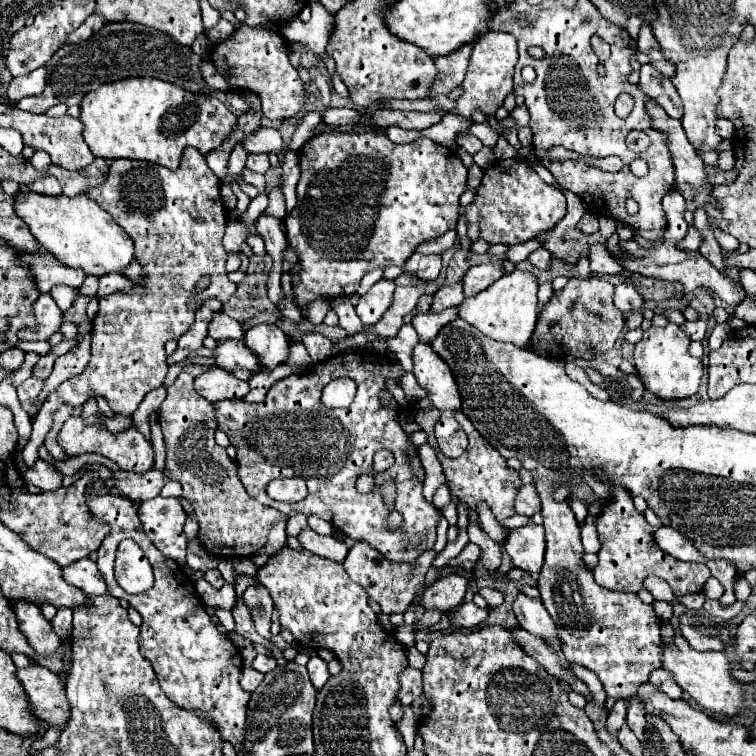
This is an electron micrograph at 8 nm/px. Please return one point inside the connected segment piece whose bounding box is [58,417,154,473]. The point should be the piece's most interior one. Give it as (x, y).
(132, 452)

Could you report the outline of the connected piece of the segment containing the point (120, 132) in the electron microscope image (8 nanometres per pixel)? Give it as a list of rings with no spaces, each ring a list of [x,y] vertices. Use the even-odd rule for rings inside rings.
[[[148,77],[106,83],[86,93],[80,101],[78,119],[84,123],[84,141],[94,157],[142,159],[168,169],[178,169],[186,145],[196,147],[202,155],[220,147],[236,123],[236,115],[216,97],[194,95],[172,83]]]

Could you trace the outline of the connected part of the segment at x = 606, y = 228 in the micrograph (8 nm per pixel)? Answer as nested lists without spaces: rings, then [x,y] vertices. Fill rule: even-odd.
[[[565,190],[563,193],[567,202],[566,215],[554,229],[538,235],[538,239],[544,241],[544,247],[566,265],[576,265],[580,257],[588,257],[590,247],[596,243],[600,243],[608,251],[606,241],[616,231],[617,221],[612,217],[606,217],[602,219],[598,233],[584,235],[576,225],[587,214],[586,205],[571,191]]]

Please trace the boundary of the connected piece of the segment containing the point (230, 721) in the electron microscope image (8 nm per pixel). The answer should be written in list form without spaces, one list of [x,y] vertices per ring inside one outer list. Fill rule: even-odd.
[[[118,495],[86,497],[92,515],[110,523],[112,527],[110,535],[102,541],[98,549],[98,569],[108,585],[108,593],[118,599],[126,599],[142,615],[144,621],[140,625],[140,649],[142,655],[152,663],[162,691],[178,707],[186,711],[196,711],[202,717],[206,717],[218,729],[224,741],[232,743],[234,747],[240,747],[240,743],[244,743],[246,709],[252,693],[240,687],[242,657],[238,655],[236,645],[216,629],[216,625],[204,609],[202,599],[194,595],[194,583],[184,575],[182,567],[176,565],[172,559],[164,557],[144,535],[142,523],[136,513],[136,505],[130,499]],[[122,539],[134,539],[142,547],[154,569],[154,587],[146,593],[130,595],[114,579],[114,555]]]

